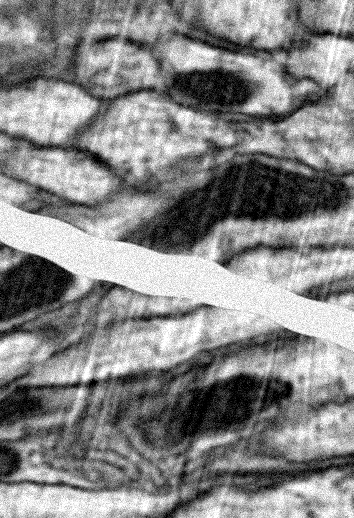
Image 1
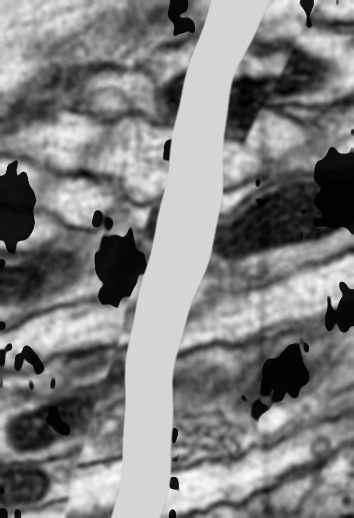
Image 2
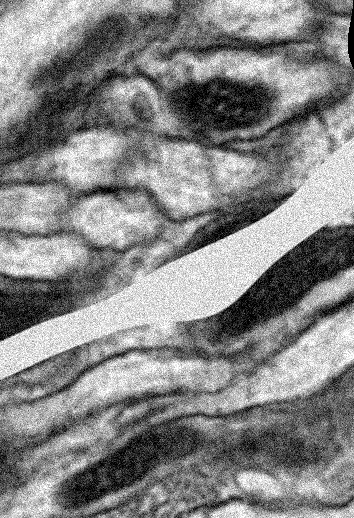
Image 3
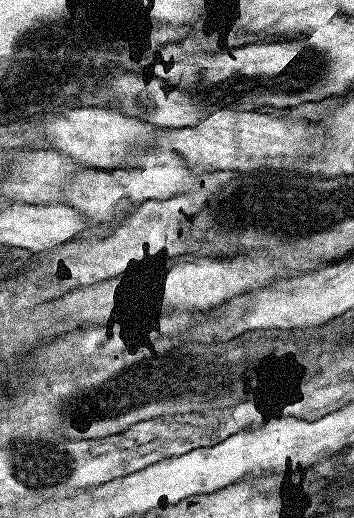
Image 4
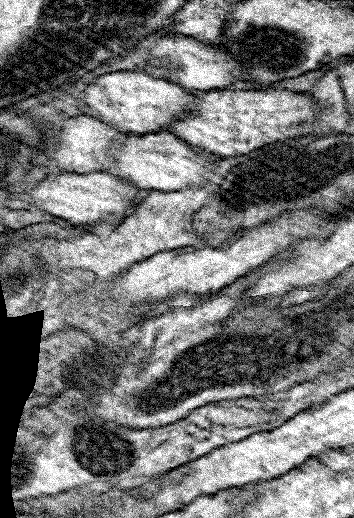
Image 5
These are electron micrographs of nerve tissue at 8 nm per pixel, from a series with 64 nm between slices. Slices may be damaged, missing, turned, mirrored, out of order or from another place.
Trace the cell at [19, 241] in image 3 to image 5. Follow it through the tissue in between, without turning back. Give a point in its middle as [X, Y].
[102, 197]

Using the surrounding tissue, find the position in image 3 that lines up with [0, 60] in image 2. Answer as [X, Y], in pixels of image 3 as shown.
[9, 92]

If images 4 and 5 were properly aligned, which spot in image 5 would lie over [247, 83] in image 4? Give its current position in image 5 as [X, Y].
[258, 35]

